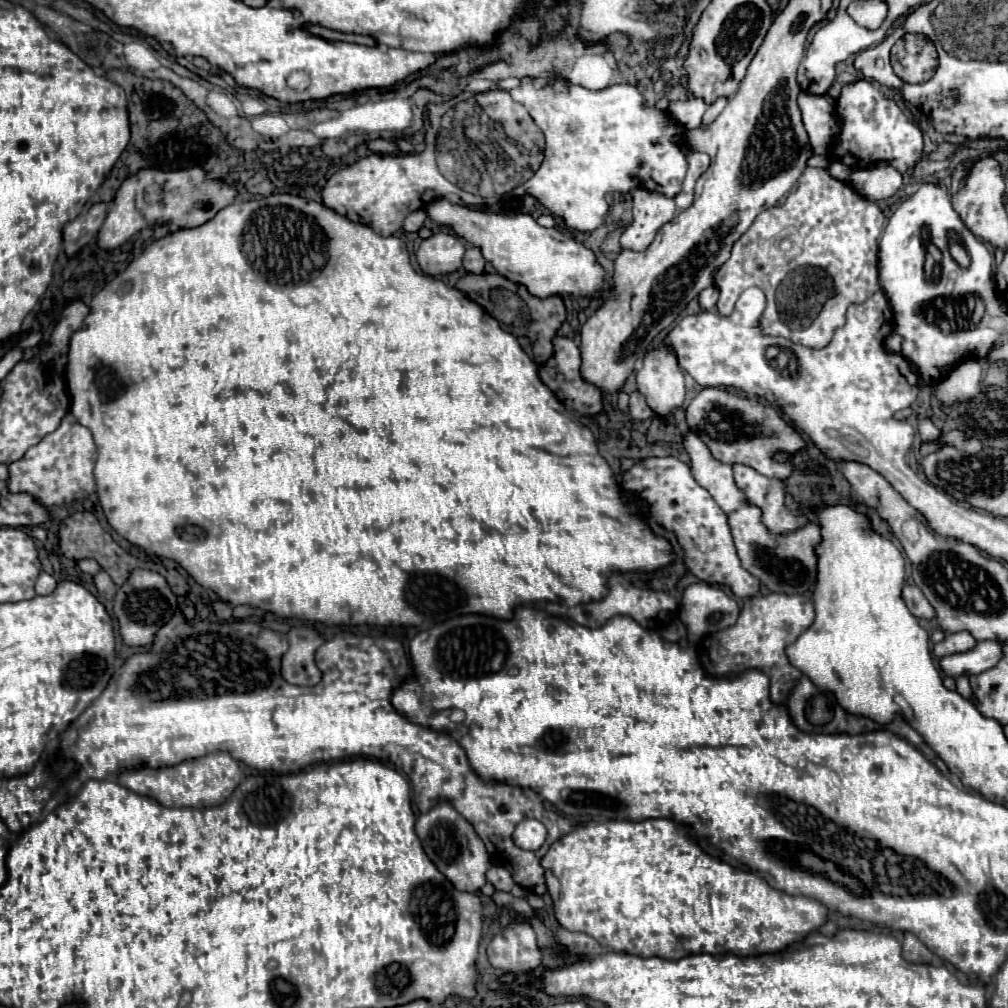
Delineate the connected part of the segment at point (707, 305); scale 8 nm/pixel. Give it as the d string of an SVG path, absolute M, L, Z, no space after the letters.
M714 286L702 290L698 296L698 304L702 310L712 310L716 306L716 300L718 300L718 290Z

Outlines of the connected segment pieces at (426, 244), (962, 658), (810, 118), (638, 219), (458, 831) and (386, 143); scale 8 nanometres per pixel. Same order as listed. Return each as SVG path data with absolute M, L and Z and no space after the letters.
M434 234L430 238L426 238L418 252L418 264L420 268L430 274L430 276L438 276L438 274L452 274L462 266L462 256L464 256L464 244L460 238L452 236L452 234Z
M982 640L970 652L942 658L940 668L948 676L954 676L954 678L958 678L962 674L972 676L972 674L980 674L980 672L986 672L986 670L994 668L1002 660L1002 656L1004 656L1002 642Z
M800 92L798 106L802 106L802 120L810 136L814 154L828 154L828 146L840 132L834 108L826 102L824 96L816 96L810 92Z
M636 190L632 194L632 202L634 202L634 208L632 208L634 220L622 232L620 244L622 248L644 252L656 238L658 230L674 218L676 204L672 198L666 198L658 192L648 192L648 190Z
M448 802L436 804L432 810L416 820L416 834L424 846L424 852L434 862L434 866L454 884L456 890L478 892L486 884L486 870L490 868L490 856L474 832L472 824L460 816Z
M384 138L370 140L368 148L372 152L378 152L378 154L398 154L398 146L394 142L390 142L390 140L384 140Z

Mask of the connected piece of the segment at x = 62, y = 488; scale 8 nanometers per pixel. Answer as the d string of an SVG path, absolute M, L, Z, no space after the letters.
M68 412L54 432L46 434L34 448L30 448L22 460L16 460L8 466L8 490L26 492L46 508L84 500L94 492L94 462L96 444L90 430L80 426L78 420Z

